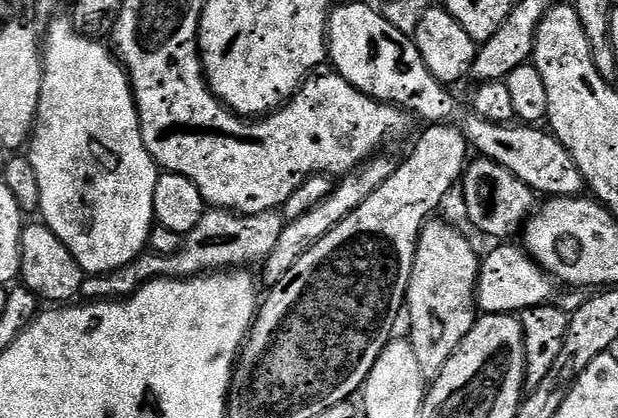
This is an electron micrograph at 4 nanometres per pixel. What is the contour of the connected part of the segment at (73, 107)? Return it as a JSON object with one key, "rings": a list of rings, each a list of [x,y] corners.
{"rings":[[[68,17],[55,19],[49,26],[49,35],[46,38],[44,35],[43,38],[41,95],[37,105],[37,121],[33,123],[33,133],[27,143],[27,157],[29,163],[35,168],[35,176],[39,176],[40,217],[43,219],[44,225],[49,226],[51,232],[55,232],[55,236],[59,236],[59,240],[63,244],[67,244],[71,256],[75,256],[75,260],[84,268],[86,275],[92,276],[118,270],[123,268],[123,264],[131,264],[131,260],[146,253],[149,234],[155,225],[153,201],[155,200],[155,184],[157,183],[159,167],[143,144],[137,105],[133,99],[133,89],[129,87],[129,76],[125,73],[125,67],[117,61],[111,53],[110,47],[104,41],[94,40],[80,34]]]}

